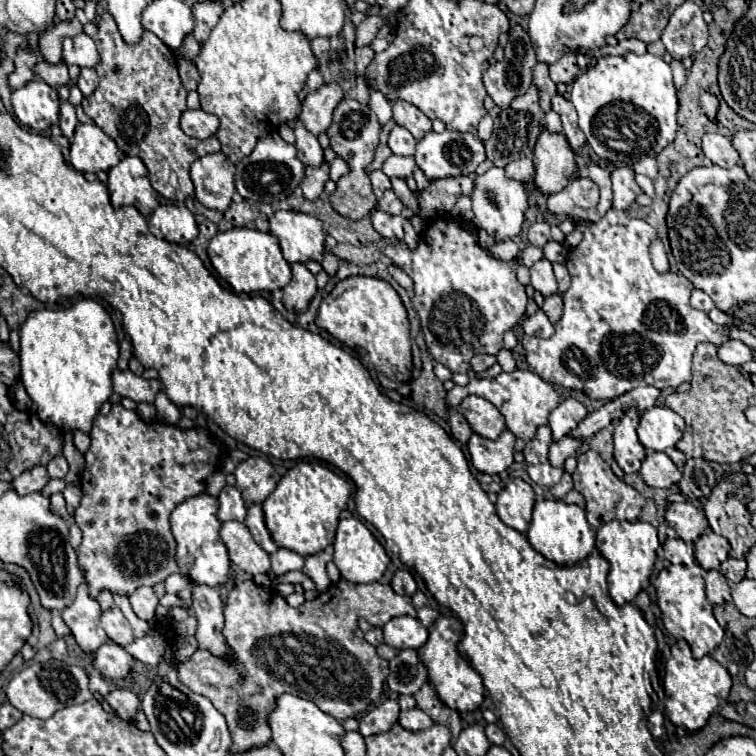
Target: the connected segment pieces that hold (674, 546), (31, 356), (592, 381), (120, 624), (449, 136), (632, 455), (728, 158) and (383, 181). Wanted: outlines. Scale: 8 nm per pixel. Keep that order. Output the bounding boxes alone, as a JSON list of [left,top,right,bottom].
[[662,538,706,580],[20,300,118,432],[522,210,730,400],[98,606,134,646],[416,130,486,180],[614,410,646,474],[702,134,740,168],[370,170,390,198]]

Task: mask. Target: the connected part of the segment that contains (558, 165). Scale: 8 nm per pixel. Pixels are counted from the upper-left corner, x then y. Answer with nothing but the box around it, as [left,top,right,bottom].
[534,128,576,194]

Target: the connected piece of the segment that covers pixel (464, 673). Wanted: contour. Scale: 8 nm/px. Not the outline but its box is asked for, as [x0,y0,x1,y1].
[418,616,484,712]

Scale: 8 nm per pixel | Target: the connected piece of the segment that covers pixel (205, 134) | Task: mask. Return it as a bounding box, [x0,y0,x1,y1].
[180,110,220,140]

